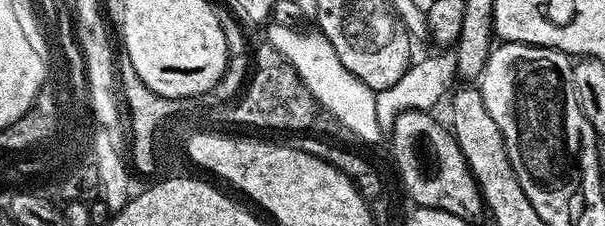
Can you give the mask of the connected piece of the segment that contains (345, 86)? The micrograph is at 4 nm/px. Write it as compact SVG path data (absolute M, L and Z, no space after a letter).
M276 23L269 27L271 28L265 36L266 41L294 66L322 109L324 107L337 121L365 142L377 142L384 137L385 132L380 128L377 119L375 92L355 74L346 70L332 43L321 32L303 32L304 30L298 30L296 27Z

